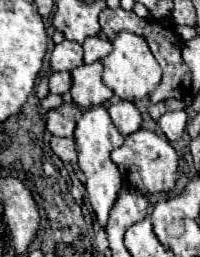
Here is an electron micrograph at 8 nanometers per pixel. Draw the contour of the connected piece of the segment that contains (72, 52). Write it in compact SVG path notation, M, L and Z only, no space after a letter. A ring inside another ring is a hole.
M63 41L55 45L51 53L51 69L53 71L71 71L83 65L83 47L75 41Z

